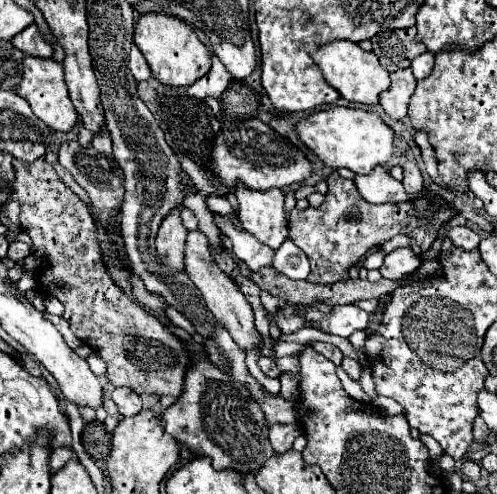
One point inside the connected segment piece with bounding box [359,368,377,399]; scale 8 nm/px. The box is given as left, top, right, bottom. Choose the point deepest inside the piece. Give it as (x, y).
(366, 381)

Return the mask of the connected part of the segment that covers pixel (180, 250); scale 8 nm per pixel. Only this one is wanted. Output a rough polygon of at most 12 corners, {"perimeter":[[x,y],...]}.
{"perimeter":[[180,208],[156,236],[158,256],[172,272],[184,270],[186,228]]}

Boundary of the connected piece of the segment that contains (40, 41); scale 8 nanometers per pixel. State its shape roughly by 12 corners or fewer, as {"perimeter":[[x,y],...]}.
{"perimeter":[[36,24],[24,28],[12,42],[28,56],[50,58],[52,44]]}

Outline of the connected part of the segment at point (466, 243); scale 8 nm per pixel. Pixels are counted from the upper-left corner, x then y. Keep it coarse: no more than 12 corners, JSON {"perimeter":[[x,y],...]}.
{"perimeter":[[466,226],[450,228],[448,238],[464,250],[478,248],[480,236]]}

